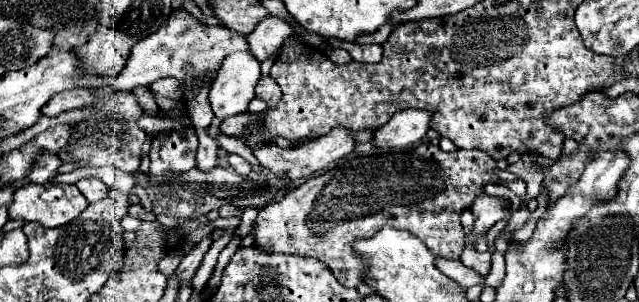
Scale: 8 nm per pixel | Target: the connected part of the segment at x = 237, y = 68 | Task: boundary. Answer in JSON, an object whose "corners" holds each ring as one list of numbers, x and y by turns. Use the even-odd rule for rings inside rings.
{"corners":[[250,52,230,54,218,76,212,82,208,100,216,118,224,120,248,110,250,100,256,96,254,86,260,80,260,62]]}

